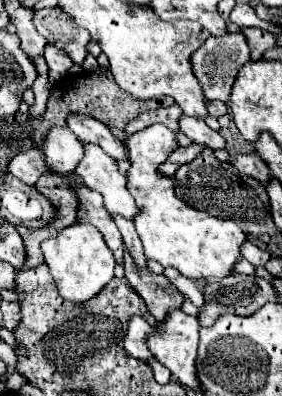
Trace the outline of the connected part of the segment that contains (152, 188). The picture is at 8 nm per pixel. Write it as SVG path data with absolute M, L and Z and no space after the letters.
M152 124L152 126L128 136L126 146L130 150L130 164L132 164L132 168L128 170L128 190L134 196L136 204L140 206L140 214L134 218L134 224L136 224L136 232L144 246L144 256L148 260L160 262L164 268L168 268L168 266L176 268L186 278L204 282L204 284L220 282L222 278L230 276L234 264L240 262L240 256L242 256L240 246L246 242L246 234L232 220L220 220L202 210L194 210L192 206L178 200L174 194L174 180L160 176L156 170L158 164L162 164L166 160L166 156L170 156L170 152L178 148L176 134L172 130L168 130L164 124Z

